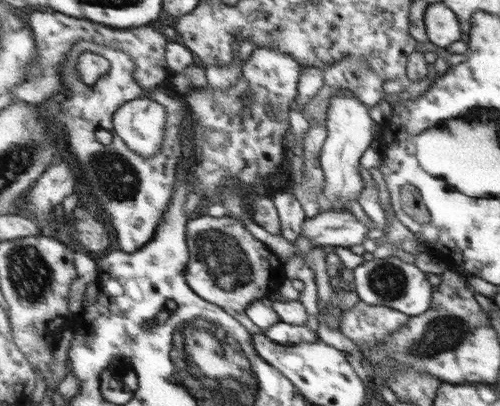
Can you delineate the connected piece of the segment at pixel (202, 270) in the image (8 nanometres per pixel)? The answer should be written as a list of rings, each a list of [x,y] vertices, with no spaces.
[[[204,215],[190,220],[187,244],[191,261],[187,267],[187,282],[202,299],[221,306],[252,333],[264,332],[249,316],[247,308],[252,302],[277,293],[287,277],[281,259],[256,238],[242,220],[224,216],[212,218]]]

